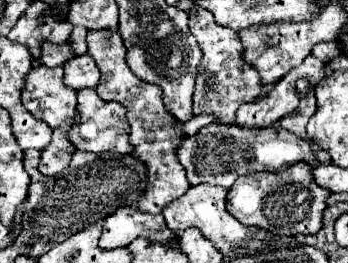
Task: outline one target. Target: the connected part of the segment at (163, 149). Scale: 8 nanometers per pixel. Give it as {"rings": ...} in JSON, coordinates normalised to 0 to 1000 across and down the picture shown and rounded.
{"rings":[[[253,118],[253,202],[270,217],[282,262],[293,270],[293,300],[276,331],[276,354],[299,384],[333,384],[351,392],[368,422],[368,468],[379,483],[374,506],[374,551],[379,551],[379,589],[420,635],[420,673],[425,673],[425,711],[414,719],[414,741],[379,779],[385,795],[408,810],[466,810],[466,795],[523,749],[534,719],[546,711],[534,681],[534,650],[523,627],[511,627],[511,605],[500,597],[500,567],[511,567],[523,521],[511,506],[489,506],[489,475],[523,475],[517,460],[500,460],[477,430],[477,407],[466,399],[466,346],[448,338],[448,323],[402,308],[374,255],[362,247],[362,179],[351,163],[345,125],[293,125],[293,118]]]}

